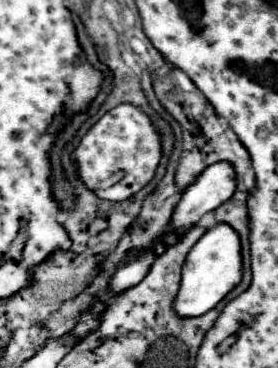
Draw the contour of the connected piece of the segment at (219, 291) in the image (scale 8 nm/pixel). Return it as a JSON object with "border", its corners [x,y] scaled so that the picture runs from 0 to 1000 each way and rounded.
{"border":[[[806,606],[748,622],[727,649],[683,677],[662,726],[647,785],[619,818],[619,840],[640,861],[719,861],[784,818],[799,818],[856,769],[871,764],[871,693],[863,693],[863,649],[849,628],[827,628]]]}

